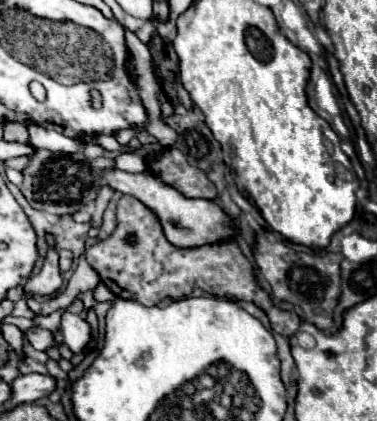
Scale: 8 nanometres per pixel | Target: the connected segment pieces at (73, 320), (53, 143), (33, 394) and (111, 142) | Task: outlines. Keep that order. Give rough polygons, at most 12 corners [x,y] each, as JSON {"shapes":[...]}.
{"shapes":[[[62,314],[64,344],[74,354],[86,350],[92,328],[80,316]],[[28,126],[30,144],[72,154],[80,144],[62,132]],[[24,374],[12,382],[10,402],[24,404],[50,396],[56,378]],[[112,134],[94,136],[92,142],[118,152],[122,146]]]}

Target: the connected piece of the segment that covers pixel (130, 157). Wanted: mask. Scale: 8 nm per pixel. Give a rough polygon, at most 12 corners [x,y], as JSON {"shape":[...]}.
{"shape":[[132,152],[116,156],[116,168],[126,172],[146,170],[146,162]]}

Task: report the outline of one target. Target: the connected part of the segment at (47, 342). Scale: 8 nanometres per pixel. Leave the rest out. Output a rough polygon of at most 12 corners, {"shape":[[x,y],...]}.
{"shape":[[44,328],[26,332],[36,350],[56,348],[54,334]]}

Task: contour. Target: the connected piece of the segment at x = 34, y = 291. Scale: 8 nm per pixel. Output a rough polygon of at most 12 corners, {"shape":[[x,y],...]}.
{"shape":[[48,236],[50,252],[42,270],[28,278],[24,292],[52,296],[62,288],[58,252]]}

